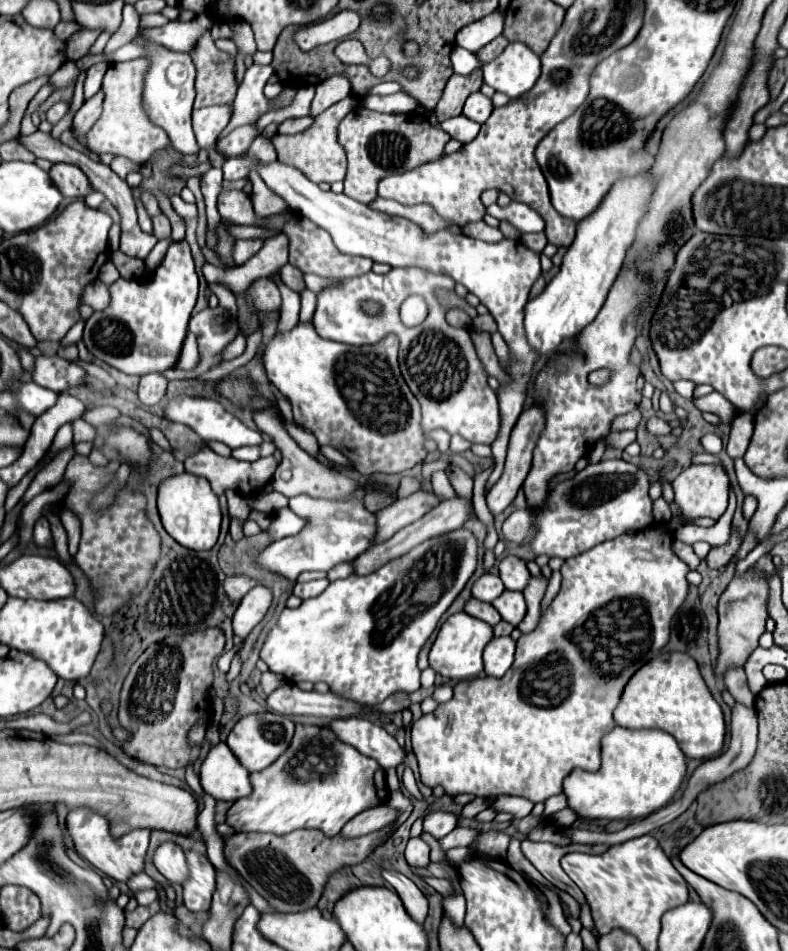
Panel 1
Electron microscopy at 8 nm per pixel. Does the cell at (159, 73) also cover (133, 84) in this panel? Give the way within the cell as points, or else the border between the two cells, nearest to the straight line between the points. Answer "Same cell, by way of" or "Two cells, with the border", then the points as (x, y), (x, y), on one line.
Two cells, with the border (146, 57), (149, 59), (149, 71), (145, 72), (143, 92), (145, 114), (148, 114), (148, 117), (157, 126), (164, 129), (169, 143)

